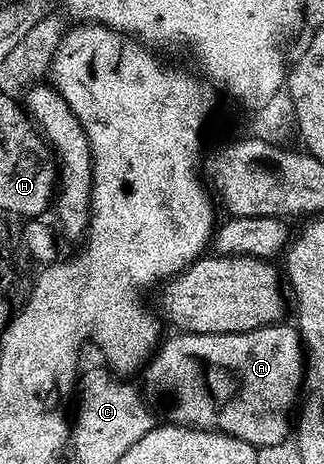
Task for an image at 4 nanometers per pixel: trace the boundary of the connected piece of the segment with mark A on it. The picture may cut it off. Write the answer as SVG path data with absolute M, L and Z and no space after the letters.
M272 324L237 333L174 333L173 337L166 337L159 344L143 373L157 389L172 394L174 402L171 414L174 423L194 429L220 430L257 448L279 446L286 440L290 430L292 433L293 411L305 382L304 341L294 325L283 325Z

